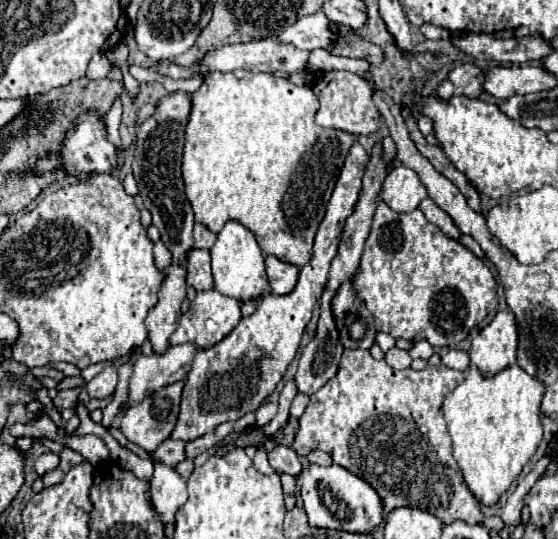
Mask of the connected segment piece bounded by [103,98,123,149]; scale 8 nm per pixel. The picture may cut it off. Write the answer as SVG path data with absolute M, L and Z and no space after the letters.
M118 98L113 103L110 111L104 115L103 119L106 125L107 139L113 143L118 149L122 148L121 139L119 136L119 126L122 119L122 102Z

